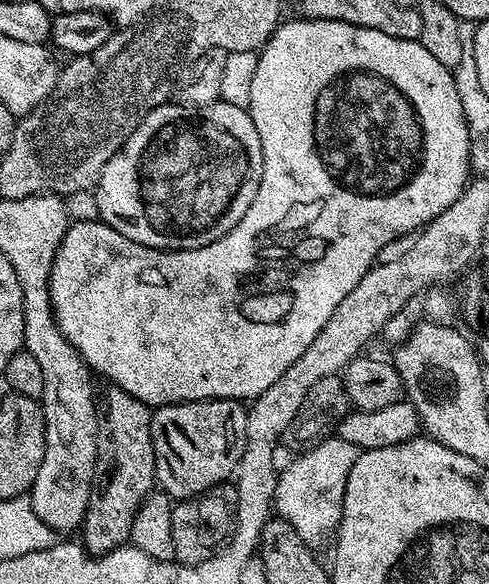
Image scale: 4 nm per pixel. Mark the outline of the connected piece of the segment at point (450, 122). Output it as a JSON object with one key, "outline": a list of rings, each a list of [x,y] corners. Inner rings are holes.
{"outline":[[[296,18],[291,20],[290,23],[288,21],[282,22],[277,30],[273,32],[273,36],[265,42],[265,46],[260,48],[257,57],[255,78],[251,84],[251,101],[247,110],[251,121],[255,125],[255,133],[259,133],[259,141],[263,149],[263,177],[259,181],[259,193],[255,193],[255,201],[251,201],[251,209],[247,209],[247,213],[243,213],[241,220],[226,235],[195,249],[160,251],[158,247],[139,245],[139,241],[131,241],[131,237],[123,237],[123,233],[111,229],[106,223],[100,221],[73,221],[70,222],[69,229],[57,250],[57,256],[53,262],[51,277],[49,278],[49,296],[53,306],[53,316],[59,325],[61,335],[67,337],[67,341],[71,341],[71,345],[75,350],[84,357],[90,372],[96,373],[98,376],[100,376],[99,374],[106,375],[109,378],[108,382],[112,386],[131,393],[131,397],[139,397],[139,401],[143,401],[151,409],[165,407],[168,403],[199,403],[203,399],[252,401],[267,389],[271,389],[271,385],[275,385],[275,381],[279,381],[279,377],[283,377],[283,373],[287,373],[287,369],[291,369],[291,365],[295,365],[295,361],[299,361],[299,357],[303,357],[303,353],[307,353],[311,341],[315,341],[315,337],[319,337],[319,329],[323,329],[323,325],[327,325],[327,321],[331,321],[331,313],[335,313],[335,309],[339,309],[339,301],[343,301],[343,297],[347,297],[347,293],[351,293],[351,289],[355,289],[355,285],[359,285],[359,281],[363,276],[378,262],[379,256],[377,254],[388,243],[393,243],[396,239],[403,238],[404,235],[410,234],[409,236],[412,236],[420,231],[425,224],[430,223],[435,217],[439,217],[439,213],[443,213],[443,209],[450,207],[464,193],[471,178],[469,170],[471,134],[468,121],[465,119],[463,104],[460,101],[459,89],[456,87],[454,72],[451,68],[447,65],[442,65],[432,53],[427,53],[427,49],[423,49],[421,42],[415,39],[387,37],[387,33],[379,33],[379,29],[367,29],[359,25],[351,25],[350,23],[344,23],[341,19]]]}

